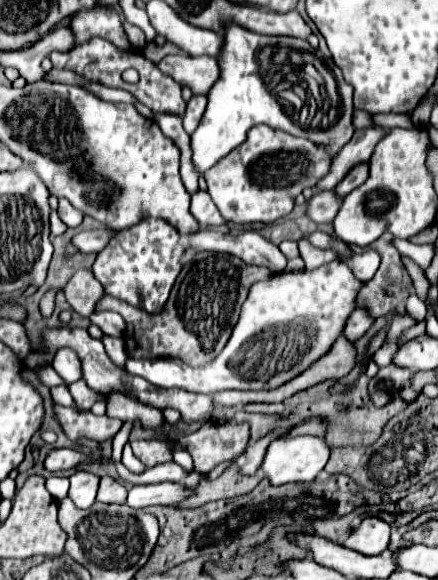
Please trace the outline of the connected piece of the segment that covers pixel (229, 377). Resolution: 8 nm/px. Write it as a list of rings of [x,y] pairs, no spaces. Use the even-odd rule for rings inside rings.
[[[332,261],[326,263],[314,271],[304,271],[304,273],[278,273],[270,277],[268,281],[254,283],[250,287],[248,299],[242,305],[240,311],[240,321],[236,323],[230,341],[222,349],[222,353],[214,359],[208,361],[202,367],[190,367],[180,359],[126,359],[126,371],[134,373],[148,383],[170,389],[186,389],[192,393],[202,393],[202,395],[212,395],[216,391],[224,389],[274,389],[280,387],[282,383],[294,379],[298,373],[308,369],[318,357],[322,357],[334,339],[342,333],[346,317],[356,309],[354,299],[358,289],[362,287],[362,281],[358,281],[352,271],[340,263]]]

